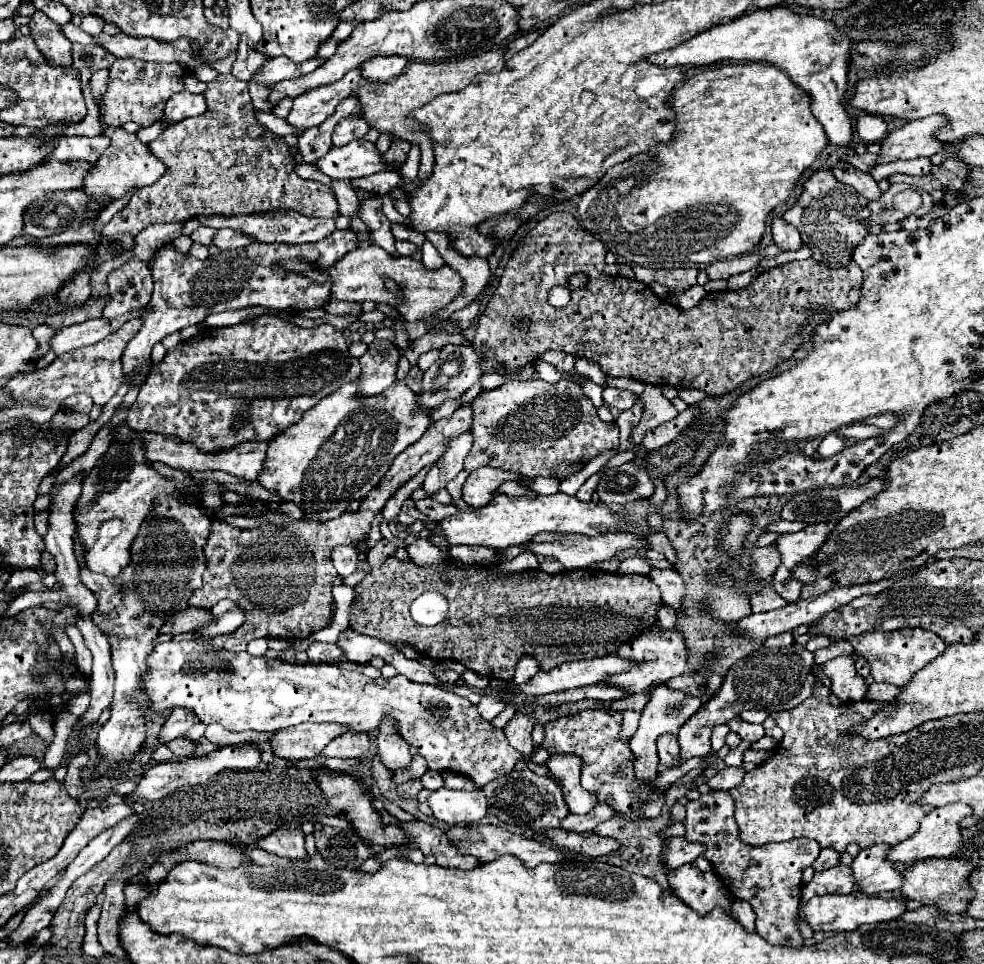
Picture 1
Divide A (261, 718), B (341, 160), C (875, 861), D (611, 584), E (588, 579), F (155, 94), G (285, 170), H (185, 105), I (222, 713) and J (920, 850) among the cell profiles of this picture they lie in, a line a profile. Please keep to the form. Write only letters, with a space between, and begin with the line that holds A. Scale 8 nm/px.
A I
B
C
D E
F
G
H
J

